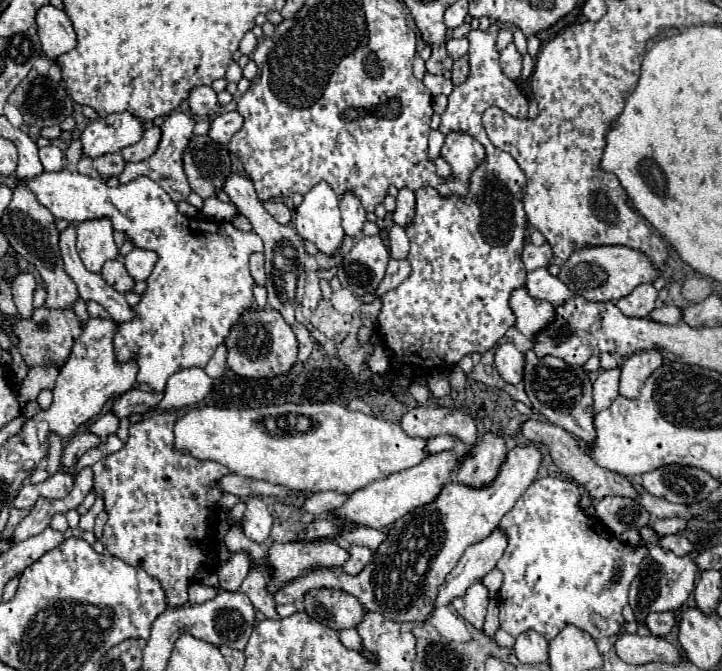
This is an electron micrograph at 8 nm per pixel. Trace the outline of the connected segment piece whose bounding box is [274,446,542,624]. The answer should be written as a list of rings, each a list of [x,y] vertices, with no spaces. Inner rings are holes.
[[[516,446],[508,452],[498,478],[490,486],[476,490],[458,482],[450,482],[432,504],[420,506],[396,520],[388,532],[388,538],[374,552],[372,562],[358,576],[336,576],[332,570],[324,568],[308,572],[276,592],[276,604],[292,604],[308,590],[326,586],[342,588],[344,592],[356,596],[364,608],[378,612],[392,622],[426,622],[434,612],[436,590],[440,582],[444,582],[444,578],[456,568],[456,562],[464,550],[470,544],[486,538],[500,524],[500,518],[514,508],[516,500],[534,482],[540,464],[542,454],[536,446]]]

